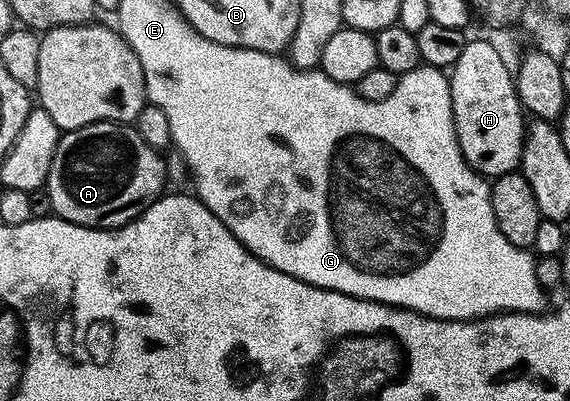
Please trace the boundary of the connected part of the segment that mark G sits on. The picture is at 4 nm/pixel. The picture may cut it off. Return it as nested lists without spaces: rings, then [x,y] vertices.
[[[188,28],[183,33],[178,33],[179,45],[175,49],[167,49],[167,57],[153,55],[147,57],[147,62],[143,64],[143,76],[145,78],[145,89],[148,94],[153,96],[154,104],[160,105],[165,111],[165,115],[171,124],[171,140],[174,148],[182,155],[186,164],[195,172],[195,185],[197,196],[208,209],[216,213],[225,223],[225,227],[242,245],[257,257],[263,258],[267,264],[272,265],[274,269],[280,269],[282,273],[287,273],[290,277],[296,277],[299,281],[304,281],[307,285],[315,285],[319,289],[332,289],[334,293],[344,293],[350,297],[365,297],[377,303],[406,309],[412,313],[417,313],[421,317],[430,317],[436,321],[444,323],[454,323],[456,321],[478,321],[494,317],[501,313],[534,313],[542,314],[547,305],[547,293],[539,286],[539,277],[535,274],[536,258],[526,249],[518,249],[516,245],[511,245],[505,235],[497,227],[497,219],[493,215],[491,206],[491,187],[482,176],[477,175],[476,170],[472,169],[466,161],[463,160],[463,153],[459,149],[459,139],[455,135],[455,111],[451,107],[451,82],[448,74],[444,70],[434,67],[420,67],[411,70],[409,73],[402,74],[401,84],[395,89],[391,96],[384,101],[367,101],[360,99],[352,93],[348,86],[339,84],[338,81],[331,81],[327,74],[322,71],[296,71],[286,60],[280,59],[274,53],[263,53],[260,49],[244,49],[234,45],[219,45],[216,41],[208,41],[206,37],[195,32],[194,29]]]

